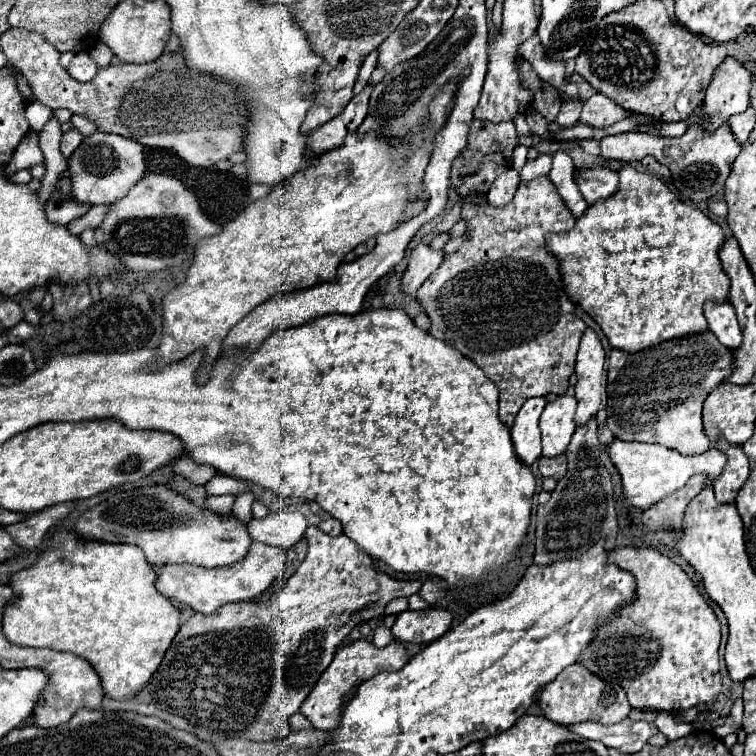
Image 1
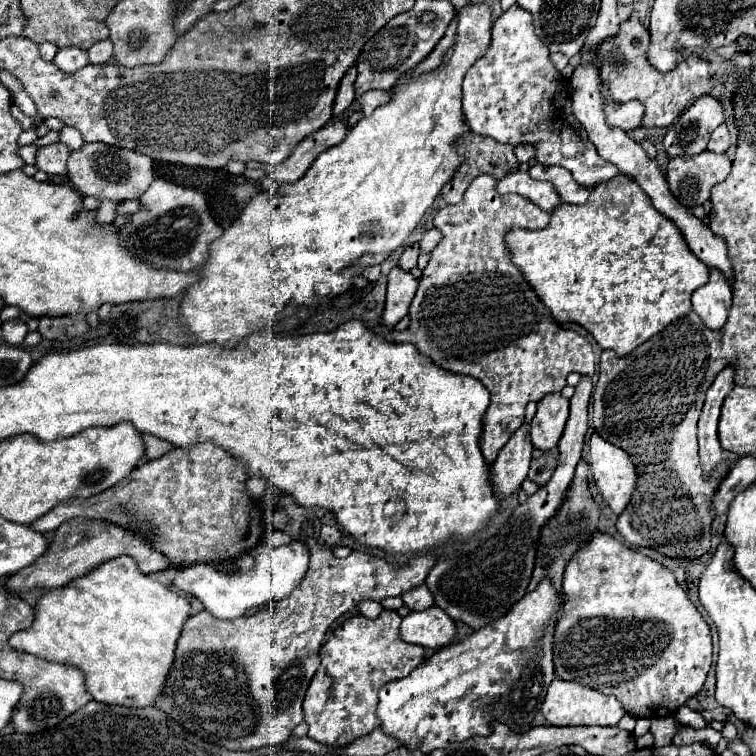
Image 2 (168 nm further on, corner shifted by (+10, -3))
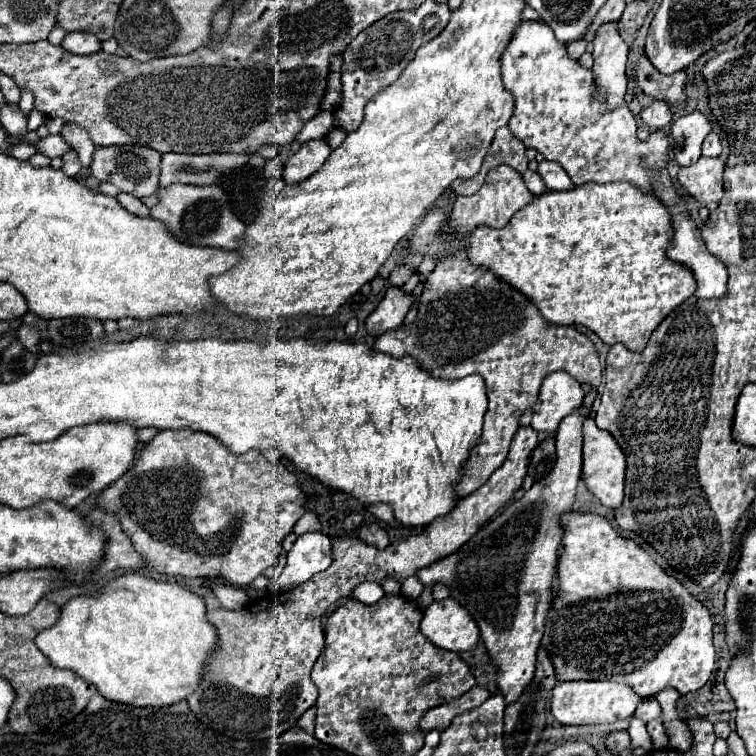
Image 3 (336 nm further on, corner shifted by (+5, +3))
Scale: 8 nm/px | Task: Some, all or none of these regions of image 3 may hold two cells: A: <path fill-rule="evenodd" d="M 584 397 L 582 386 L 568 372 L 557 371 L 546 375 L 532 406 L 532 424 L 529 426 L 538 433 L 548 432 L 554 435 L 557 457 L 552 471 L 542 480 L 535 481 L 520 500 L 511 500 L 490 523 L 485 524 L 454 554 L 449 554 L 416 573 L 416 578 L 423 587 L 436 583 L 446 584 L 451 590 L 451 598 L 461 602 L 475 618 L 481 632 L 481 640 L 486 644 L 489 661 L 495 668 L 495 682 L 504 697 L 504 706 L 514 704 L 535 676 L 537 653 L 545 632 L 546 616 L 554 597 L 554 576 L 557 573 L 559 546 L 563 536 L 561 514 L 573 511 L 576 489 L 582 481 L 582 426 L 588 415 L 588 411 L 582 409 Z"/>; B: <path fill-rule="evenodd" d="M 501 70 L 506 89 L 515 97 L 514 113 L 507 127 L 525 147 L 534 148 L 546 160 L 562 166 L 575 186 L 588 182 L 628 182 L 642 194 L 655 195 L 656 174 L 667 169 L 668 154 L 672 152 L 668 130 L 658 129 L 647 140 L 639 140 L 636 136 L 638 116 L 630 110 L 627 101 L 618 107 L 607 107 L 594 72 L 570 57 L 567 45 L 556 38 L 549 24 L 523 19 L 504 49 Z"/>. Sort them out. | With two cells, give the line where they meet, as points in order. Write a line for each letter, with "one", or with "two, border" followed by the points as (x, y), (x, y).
A: two, border (581, 408), (577, 408), (567, 415), (557, 426), (554, 435)
B: one

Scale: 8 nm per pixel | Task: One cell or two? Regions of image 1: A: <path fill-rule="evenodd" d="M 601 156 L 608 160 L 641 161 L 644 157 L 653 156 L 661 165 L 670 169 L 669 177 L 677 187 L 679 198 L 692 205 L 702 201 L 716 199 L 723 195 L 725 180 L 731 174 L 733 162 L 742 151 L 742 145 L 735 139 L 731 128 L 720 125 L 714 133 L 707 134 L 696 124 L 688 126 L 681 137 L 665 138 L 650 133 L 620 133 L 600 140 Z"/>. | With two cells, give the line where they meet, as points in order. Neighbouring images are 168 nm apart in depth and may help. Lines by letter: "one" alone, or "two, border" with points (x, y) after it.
A: one

